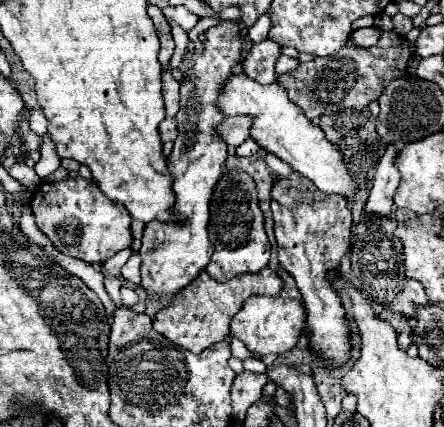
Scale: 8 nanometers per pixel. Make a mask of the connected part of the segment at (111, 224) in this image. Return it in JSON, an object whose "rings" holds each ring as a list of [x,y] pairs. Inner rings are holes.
{"rings":[[[66,177],[56,183],[42,183],[34,191],[30,205],[36,225],[50,237],[54,247],[86,263],[104,263],[132,243],[130,213],[124,209],[124,205],[110,201],[90,179]],[[74,219],[78,219],[80,223],[74,223]]]}

